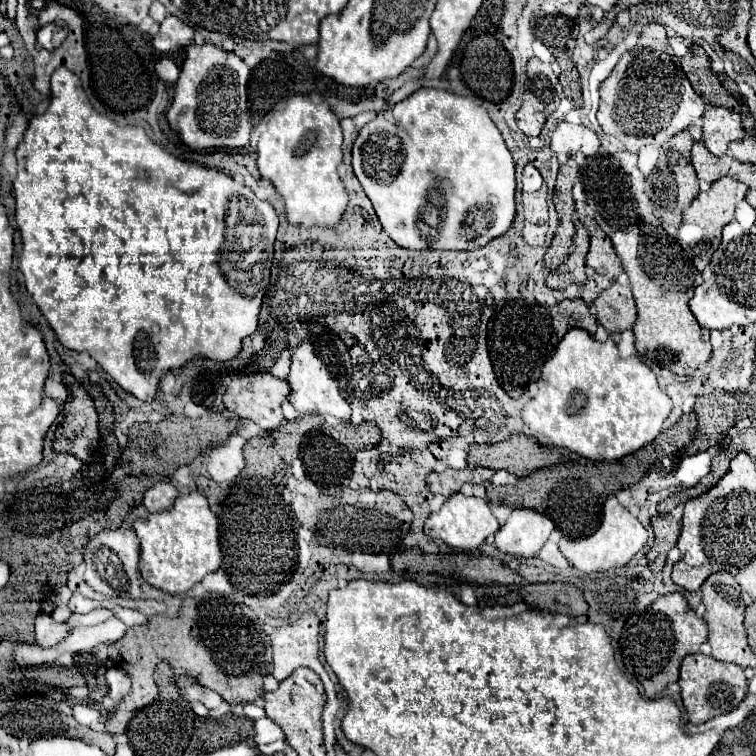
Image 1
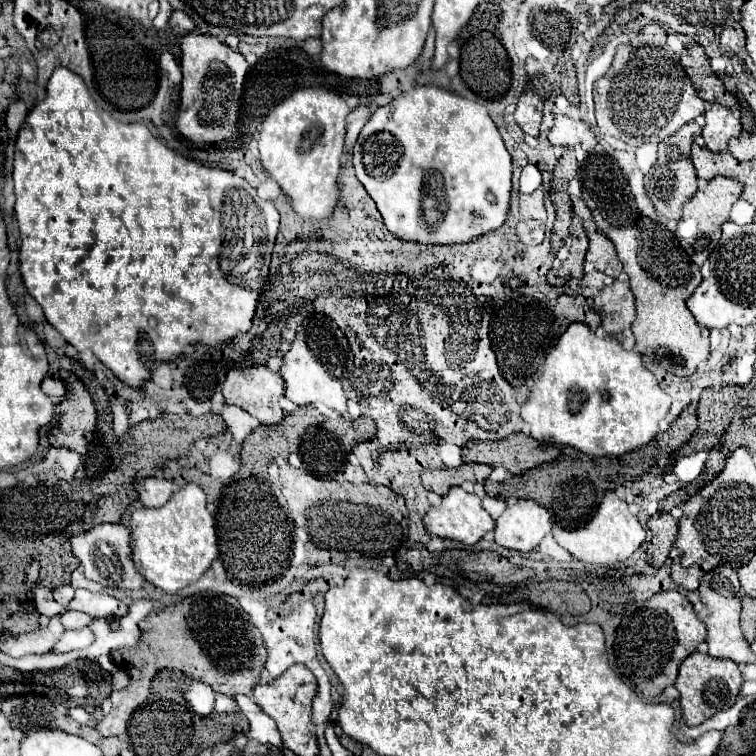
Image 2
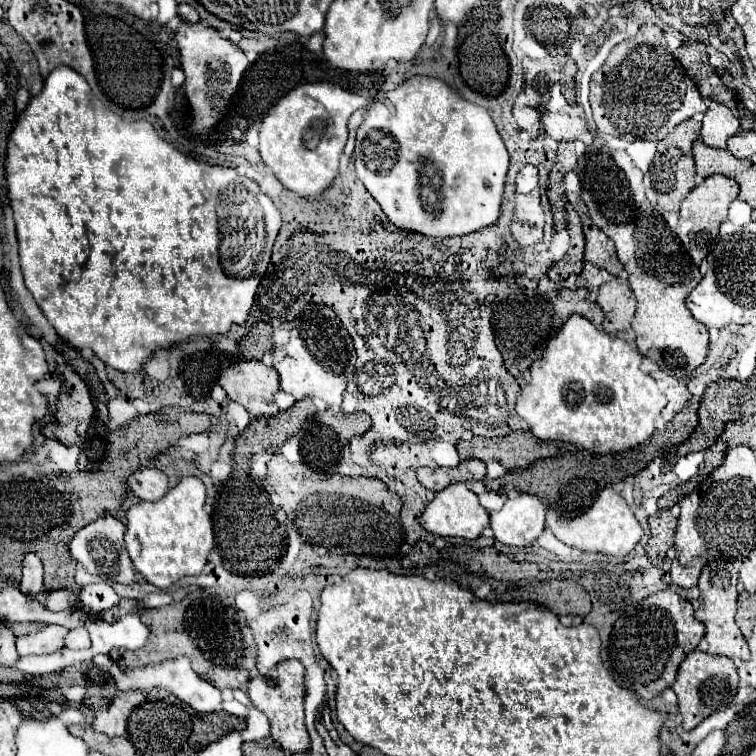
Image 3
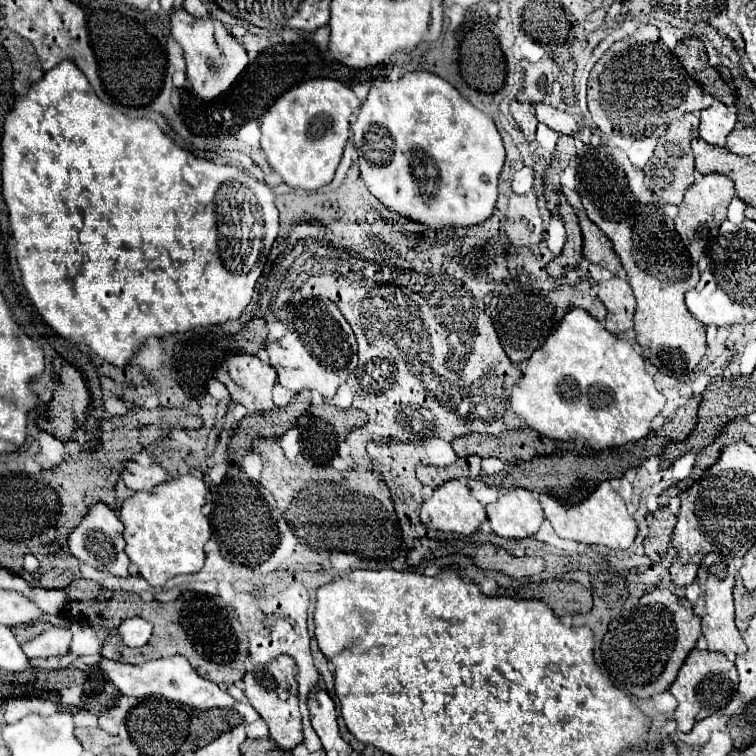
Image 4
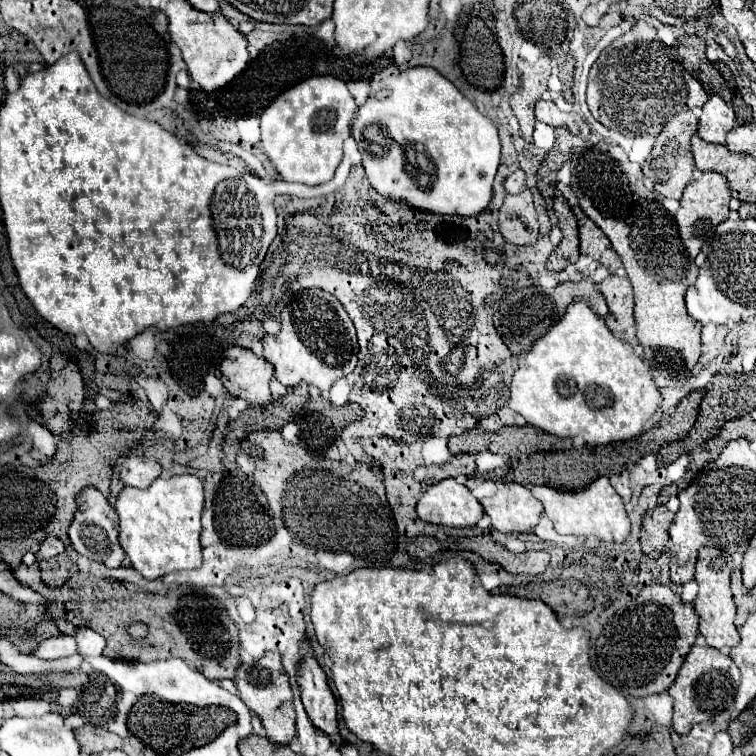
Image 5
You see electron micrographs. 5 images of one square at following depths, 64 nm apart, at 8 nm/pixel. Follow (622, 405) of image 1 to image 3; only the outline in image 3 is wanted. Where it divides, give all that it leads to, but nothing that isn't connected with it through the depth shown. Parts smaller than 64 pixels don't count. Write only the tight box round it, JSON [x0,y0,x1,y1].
[516,314,668,454]

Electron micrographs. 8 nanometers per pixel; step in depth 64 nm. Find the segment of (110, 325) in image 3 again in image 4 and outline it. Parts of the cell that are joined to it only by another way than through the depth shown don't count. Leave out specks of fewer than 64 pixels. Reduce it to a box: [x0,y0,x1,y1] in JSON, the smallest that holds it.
[2,62,278,368]

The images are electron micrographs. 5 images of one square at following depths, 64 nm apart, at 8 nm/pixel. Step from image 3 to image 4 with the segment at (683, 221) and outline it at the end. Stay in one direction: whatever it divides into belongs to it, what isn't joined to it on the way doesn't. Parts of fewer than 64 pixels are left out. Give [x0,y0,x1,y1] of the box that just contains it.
[676,174,734,262]

